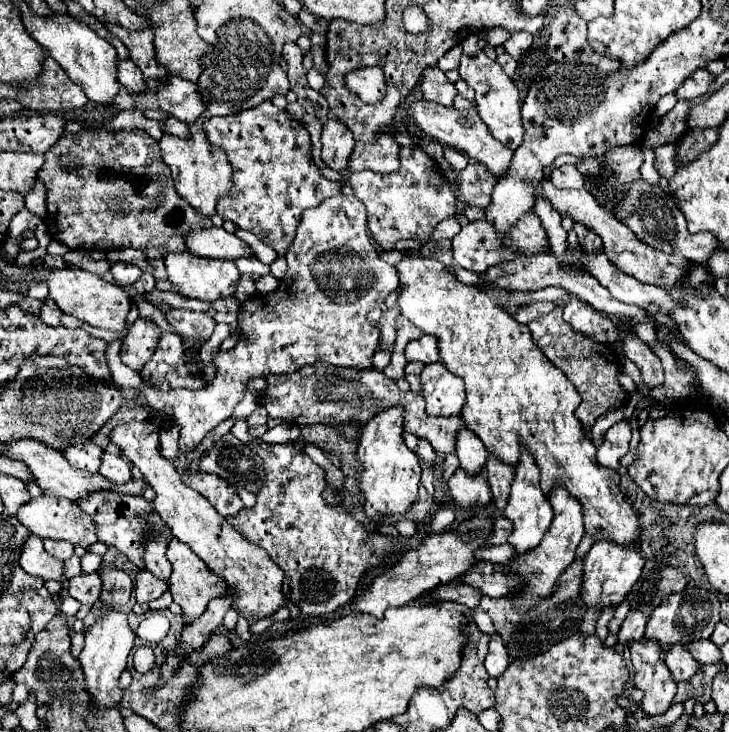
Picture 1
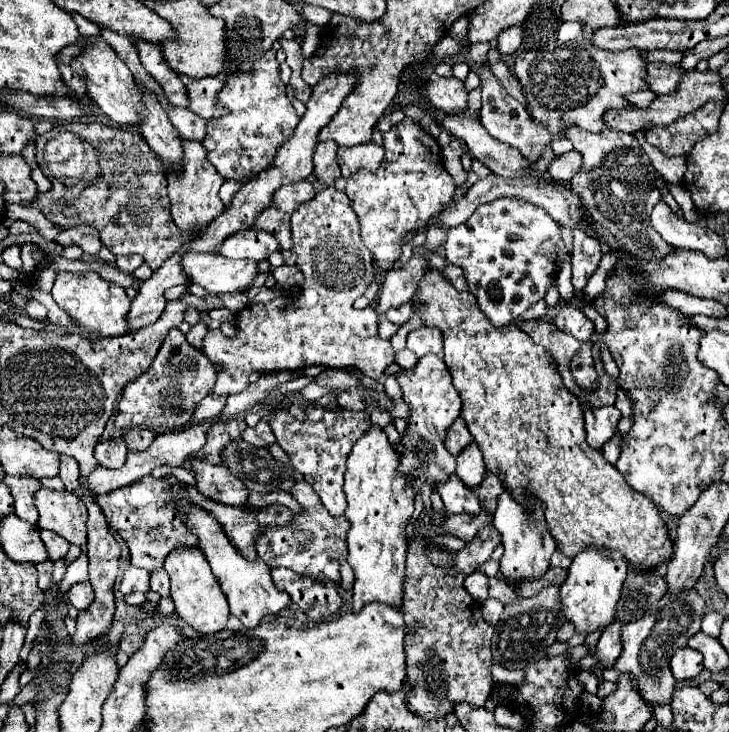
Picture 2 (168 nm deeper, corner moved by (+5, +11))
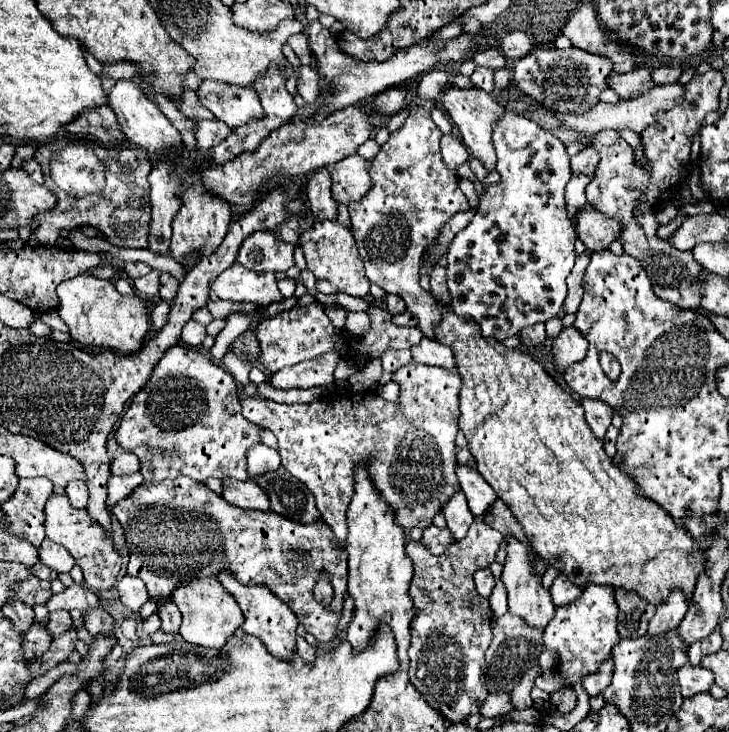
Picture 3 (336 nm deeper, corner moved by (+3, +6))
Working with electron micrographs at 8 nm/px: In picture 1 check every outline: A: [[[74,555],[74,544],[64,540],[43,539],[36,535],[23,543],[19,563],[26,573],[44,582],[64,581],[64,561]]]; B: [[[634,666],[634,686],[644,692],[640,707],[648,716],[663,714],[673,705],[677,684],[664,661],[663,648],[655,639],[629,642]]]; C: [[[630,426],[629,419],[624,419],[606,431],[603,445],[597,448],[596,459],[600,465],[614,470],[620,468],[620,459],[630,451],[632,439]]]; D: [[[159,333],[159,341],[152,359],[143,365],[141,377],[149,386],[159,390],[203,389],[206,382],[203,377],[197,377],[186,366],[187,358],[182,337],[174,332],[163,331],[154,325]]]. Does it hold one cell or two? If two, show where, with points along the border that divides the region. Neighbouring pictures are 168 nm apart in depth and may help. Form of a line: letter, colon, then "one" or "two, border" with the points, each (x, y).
A: two, border (43, 540), (43, 548), (55, 558), (63, 561)
B: one
C: one
D: one

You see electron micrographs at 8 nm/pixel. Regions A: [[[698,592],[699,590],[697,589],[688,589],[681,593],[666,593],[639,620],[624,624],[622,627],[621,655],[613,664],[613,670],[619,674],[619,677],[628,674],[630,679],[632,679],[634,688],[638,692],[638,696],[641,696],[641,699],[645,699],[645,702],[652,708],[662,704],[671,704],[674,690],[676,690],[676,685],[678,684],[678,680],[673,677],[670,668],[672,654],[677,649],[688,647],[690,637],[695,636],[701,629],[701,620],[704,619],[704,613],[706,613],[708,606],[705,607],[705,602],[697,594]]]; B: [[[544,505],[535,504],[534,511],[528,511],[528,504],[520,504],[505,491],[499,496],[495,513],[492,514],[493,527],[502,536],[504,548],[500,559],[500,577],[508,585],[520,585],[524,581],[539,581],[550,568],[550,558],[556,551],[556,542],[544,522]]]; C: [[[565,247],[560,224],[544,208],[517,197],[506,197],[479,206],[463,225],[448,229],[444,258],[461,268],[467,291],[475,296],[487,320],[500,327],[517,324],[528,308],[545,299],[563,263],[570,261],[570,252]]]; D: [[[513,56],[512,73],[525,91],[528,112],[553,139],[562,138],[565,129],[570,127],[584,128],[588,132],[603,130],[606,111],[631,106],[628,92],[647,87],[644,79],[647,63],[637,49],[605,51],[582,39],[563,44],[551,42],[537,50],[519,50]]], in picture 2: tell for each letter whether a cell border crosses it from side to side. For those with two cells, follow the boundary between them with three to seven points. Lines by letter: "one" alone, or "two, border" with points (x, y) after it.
A: one
B: one
C: one
D: one

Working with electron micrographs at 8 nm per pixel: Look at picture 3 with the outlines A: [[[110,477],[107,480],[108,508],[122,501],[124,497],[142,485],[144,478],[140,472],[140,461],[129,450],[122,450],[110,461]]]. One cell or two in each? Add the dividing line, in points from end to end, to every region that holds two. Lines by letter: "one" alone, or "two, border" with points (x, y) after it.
A: two, border (139, 472), (125, 474), (111, 475)

